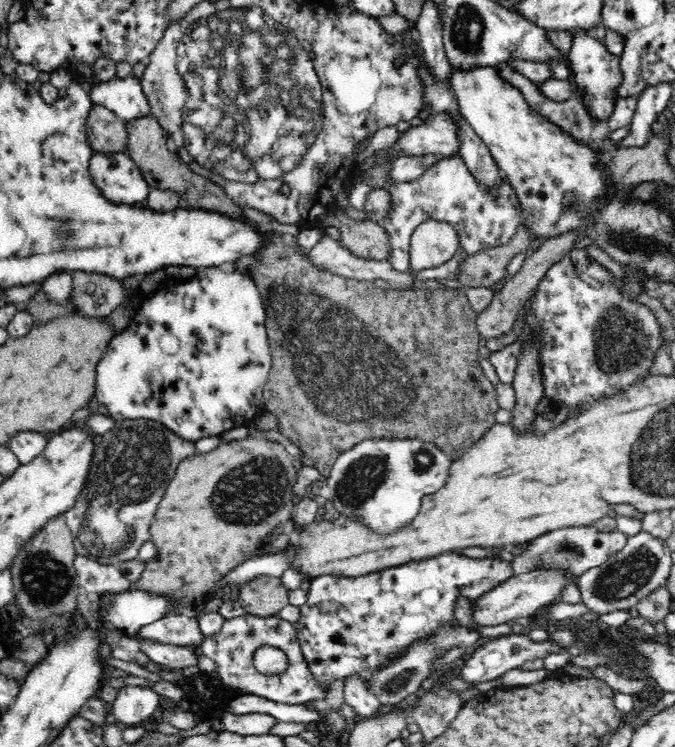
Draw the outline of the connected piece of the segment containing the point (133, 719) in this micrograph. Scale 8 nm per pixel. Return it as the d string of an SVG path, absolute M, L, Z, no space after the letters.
M123 686L112 702L111 713L122 728L150 718L160 708L160 694L147 686Z

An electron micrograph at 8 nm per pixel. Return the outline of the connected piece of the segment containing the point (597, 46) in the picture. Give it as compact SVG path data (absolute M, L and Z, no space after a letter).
M587 28L575 29L572 32L572 38L568 52L570 63L572 63L572 68L569 69L571 80L574 86L582 89L588 97L588 115L592 118L599 116L602 122L606 122L616 102L613 98L613 88L621 79L619 57L611 55L602 40L596 40L590 36Z

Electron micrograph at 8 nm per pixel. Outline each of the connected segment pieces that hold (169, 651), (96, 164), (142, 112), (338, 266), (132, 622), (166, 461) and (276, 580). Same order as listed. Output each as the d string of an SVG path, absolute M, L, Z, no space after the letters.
M141 639L138 641L138 646L150 656L152 662L159 664L161 668L181 669L186 674L197 674L201 655L197 647L159 644L159 642Z
M126 151L112 154L94 152L90 174L102 196L115 204L143 206L151 189Z
M130 74L124 78L114 77L90 89L92 92L89 96L93 104L108 107L123 121L151 114L150 103L138 76Z
M325 234L307 253L307 257L312 266L334 275L356 280L382 282L384 285L398 289L412 289L419 286L411 272L408 274L394 272L386 259L375 261L354 255L339 241Z
M124 590L115 594L112 601L105 601L104 613L110 613L110 621L126 636L134 636L141 626L165 616L167 603L166 599L142 590Z
M140 418L118 421L118 426L102 435L101 442L96 446L97 450L85 485L76 502L62 513L62 517L72 533L78 555L105 565L124 563L136 559L142 544L151 540L149 524L155 518L158 503L162 500L178 464L184 458L197 453L196 443L174 434L159 422Z
M260 575L239 584L239 589L238 601L248 614L260 618L276 617L289 603L289 590L280 577Z

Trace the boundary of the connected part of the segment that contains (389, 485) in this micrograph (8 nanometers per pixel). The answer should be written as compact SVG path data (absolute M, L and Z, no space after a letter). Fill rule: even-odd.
M419 437L364 440L342 451L326 475L327 486L334 492L329 509L346 515L362 515L364 520L370 518L378 530L394 530L394 526L414 518L422 497L446 486L454 462L436 442Z

